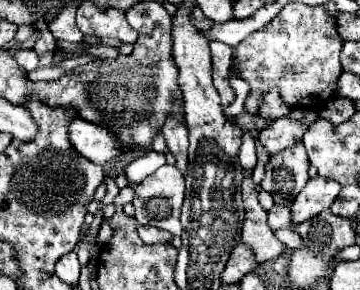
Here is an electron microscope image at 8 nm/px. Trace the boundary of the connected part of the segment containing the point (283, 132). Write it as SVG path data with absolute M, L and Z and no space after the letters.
M282 118L282 120L276 120L270 128L264 128L260 132L260 142L268 154L282 152L282 150L298 144L302 140L304 132L308 130L308 126L310 124L306 120Z

